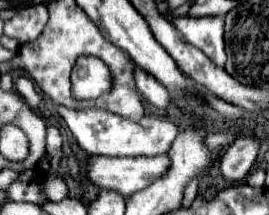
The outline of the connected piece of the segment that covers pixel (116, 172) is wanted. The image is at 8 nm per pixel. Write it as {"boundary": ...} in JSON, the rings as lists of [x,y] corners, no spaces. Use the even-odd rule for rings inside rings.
{"boundary":[[[169,154],[159,156],[95,156],[89,164],[89,180],[99,188],[131,196],[167,174]]]}

